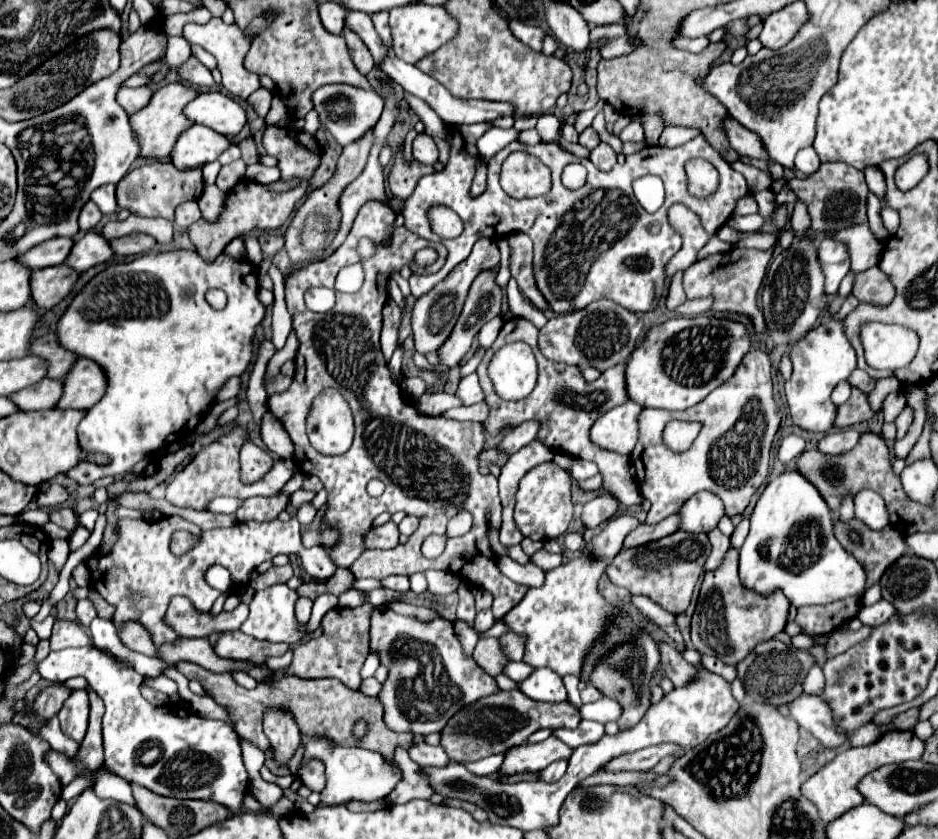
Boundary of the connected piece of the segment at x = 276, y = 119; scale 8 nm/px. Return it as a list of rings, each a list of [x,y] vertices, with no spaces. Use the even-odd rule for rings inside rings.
[[[275,96],[273,98],[273,104],[271,104],[271,110],[269,110],[267,118],[265,118],[265,122],[267,124],[287,124],[289,122],[287,118],[289,118],[287,106],[283,104],[283,100],[279,96]]]

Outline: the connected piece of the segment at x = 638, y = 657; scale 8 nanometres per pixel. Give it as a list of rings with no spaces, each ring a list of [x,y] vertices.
[[[643,634],[637,642],[629,642],[629,644],[621,646],[619,650],[615,650],[611,656],[607,656],[593,670],[591,684],[595,688],[599,688],[607,698],[613,698],[623,706],[623,714],[617,722],[621,730],[633,728],[647,712],[647,708],[649,708],[649,680],[651,680],[659,662],[661,662],[659,646],[647,634]]]

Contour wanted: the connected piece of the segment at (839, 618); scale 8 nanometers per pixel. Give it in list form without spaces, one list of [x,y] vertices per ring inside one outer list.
[[[839,600],[825,606],[805,606],[797,610],[795,622],[805,628],[805,632],[821,634],[833,632],[843,622],[851,620],[859,612],[859,600]]]

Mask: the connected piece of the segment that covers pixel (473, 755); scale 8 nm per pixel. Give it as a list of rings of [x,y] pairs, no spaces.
[[[519,690],[497,692],[493,696],[485,696],[477,700],[477,704],[469,704],[449,720],[449,724],[441,732],[441,746],[451,756],[451,760],[481,760],[493,754],[501,754],[517,744],[525,744],[527,738],[541,728],[577,728],[581,722],[581,714],[573,704],[545,704],[531,700]]]

